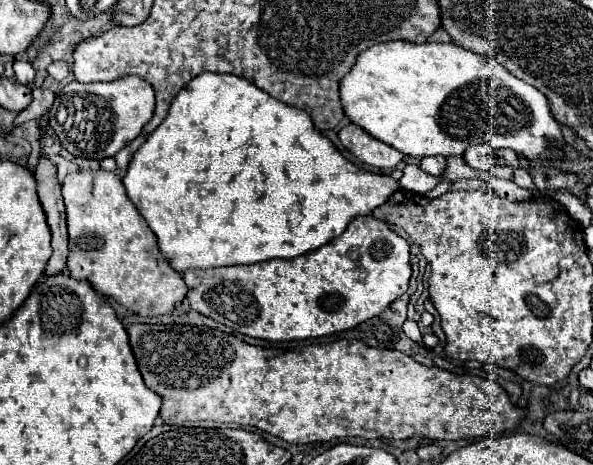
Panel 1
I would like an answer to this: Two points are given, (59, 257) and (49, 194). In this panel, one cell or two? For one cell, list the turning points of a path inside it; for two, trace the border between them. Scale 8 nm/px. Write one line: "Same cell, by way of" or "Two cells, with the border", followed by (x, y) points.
Same cell, by way of (60, 244)

